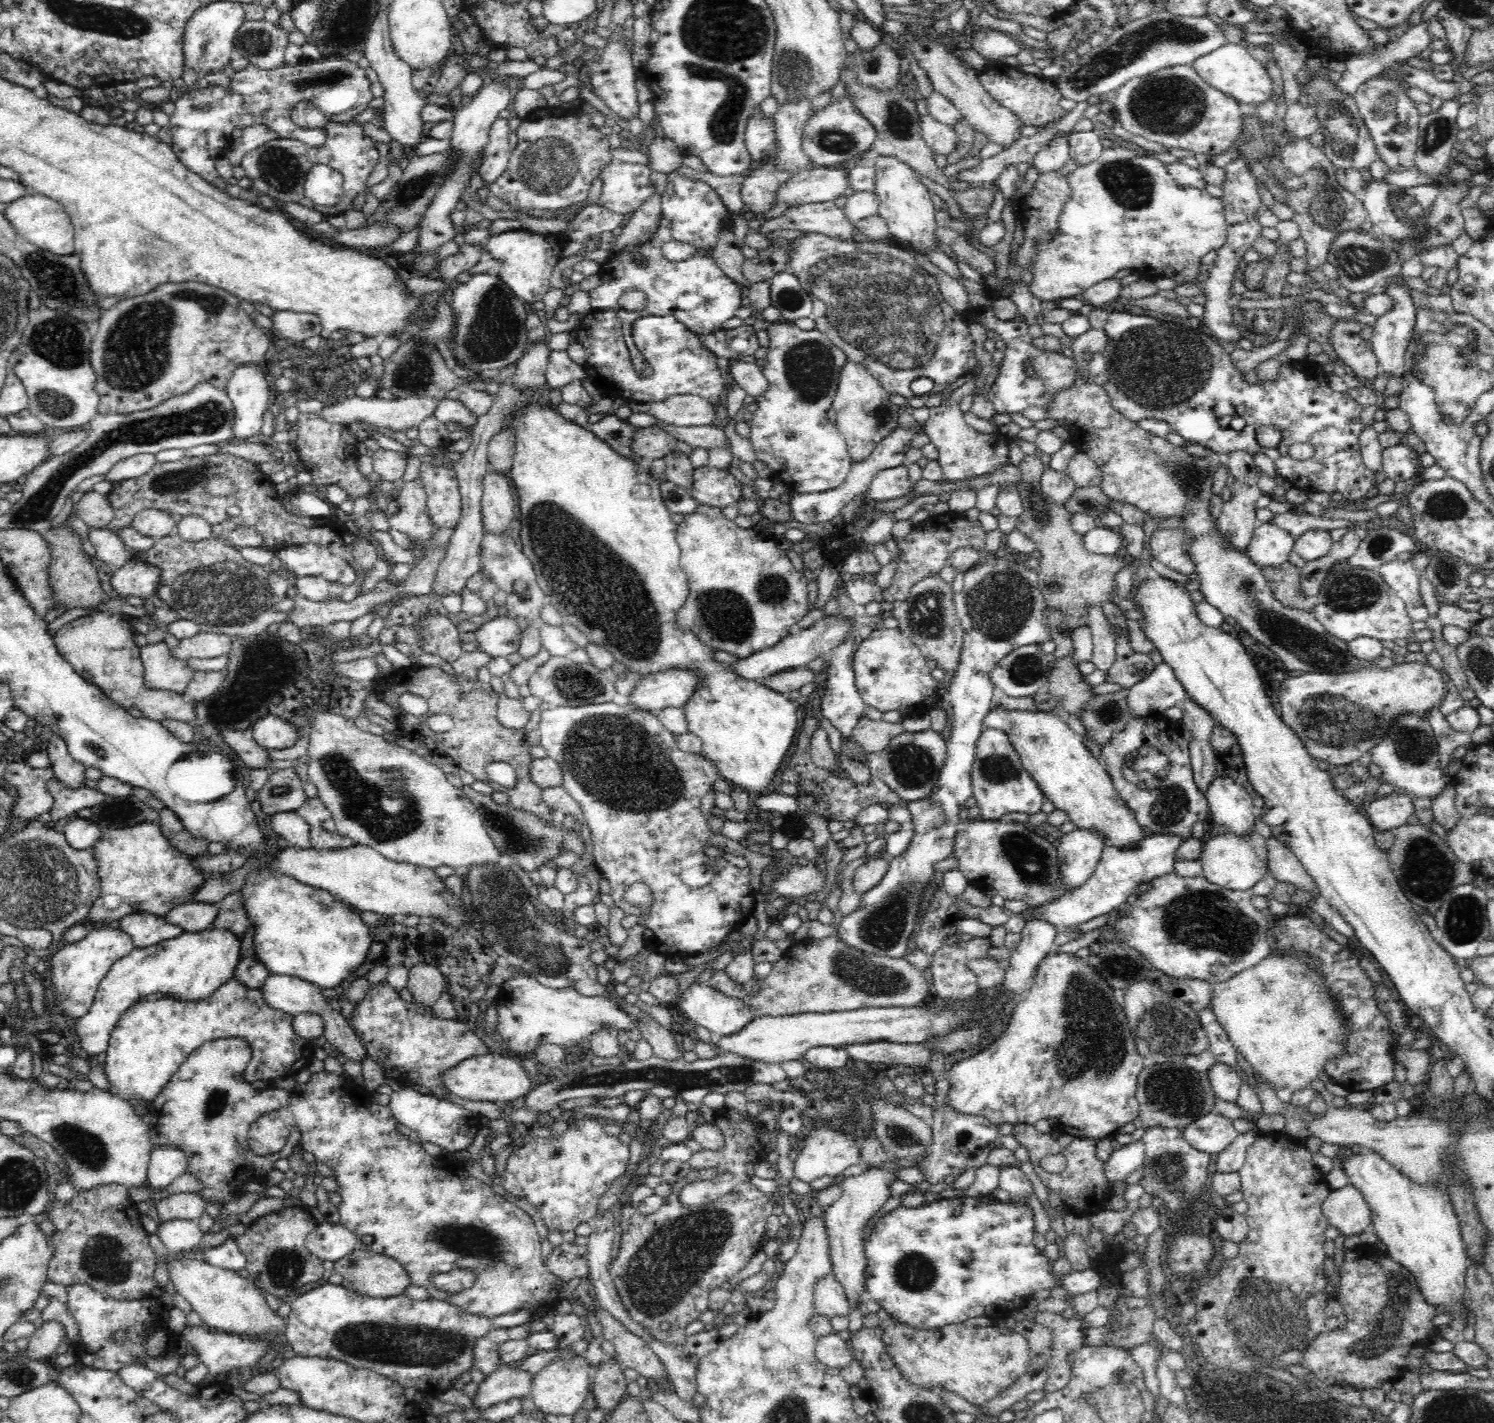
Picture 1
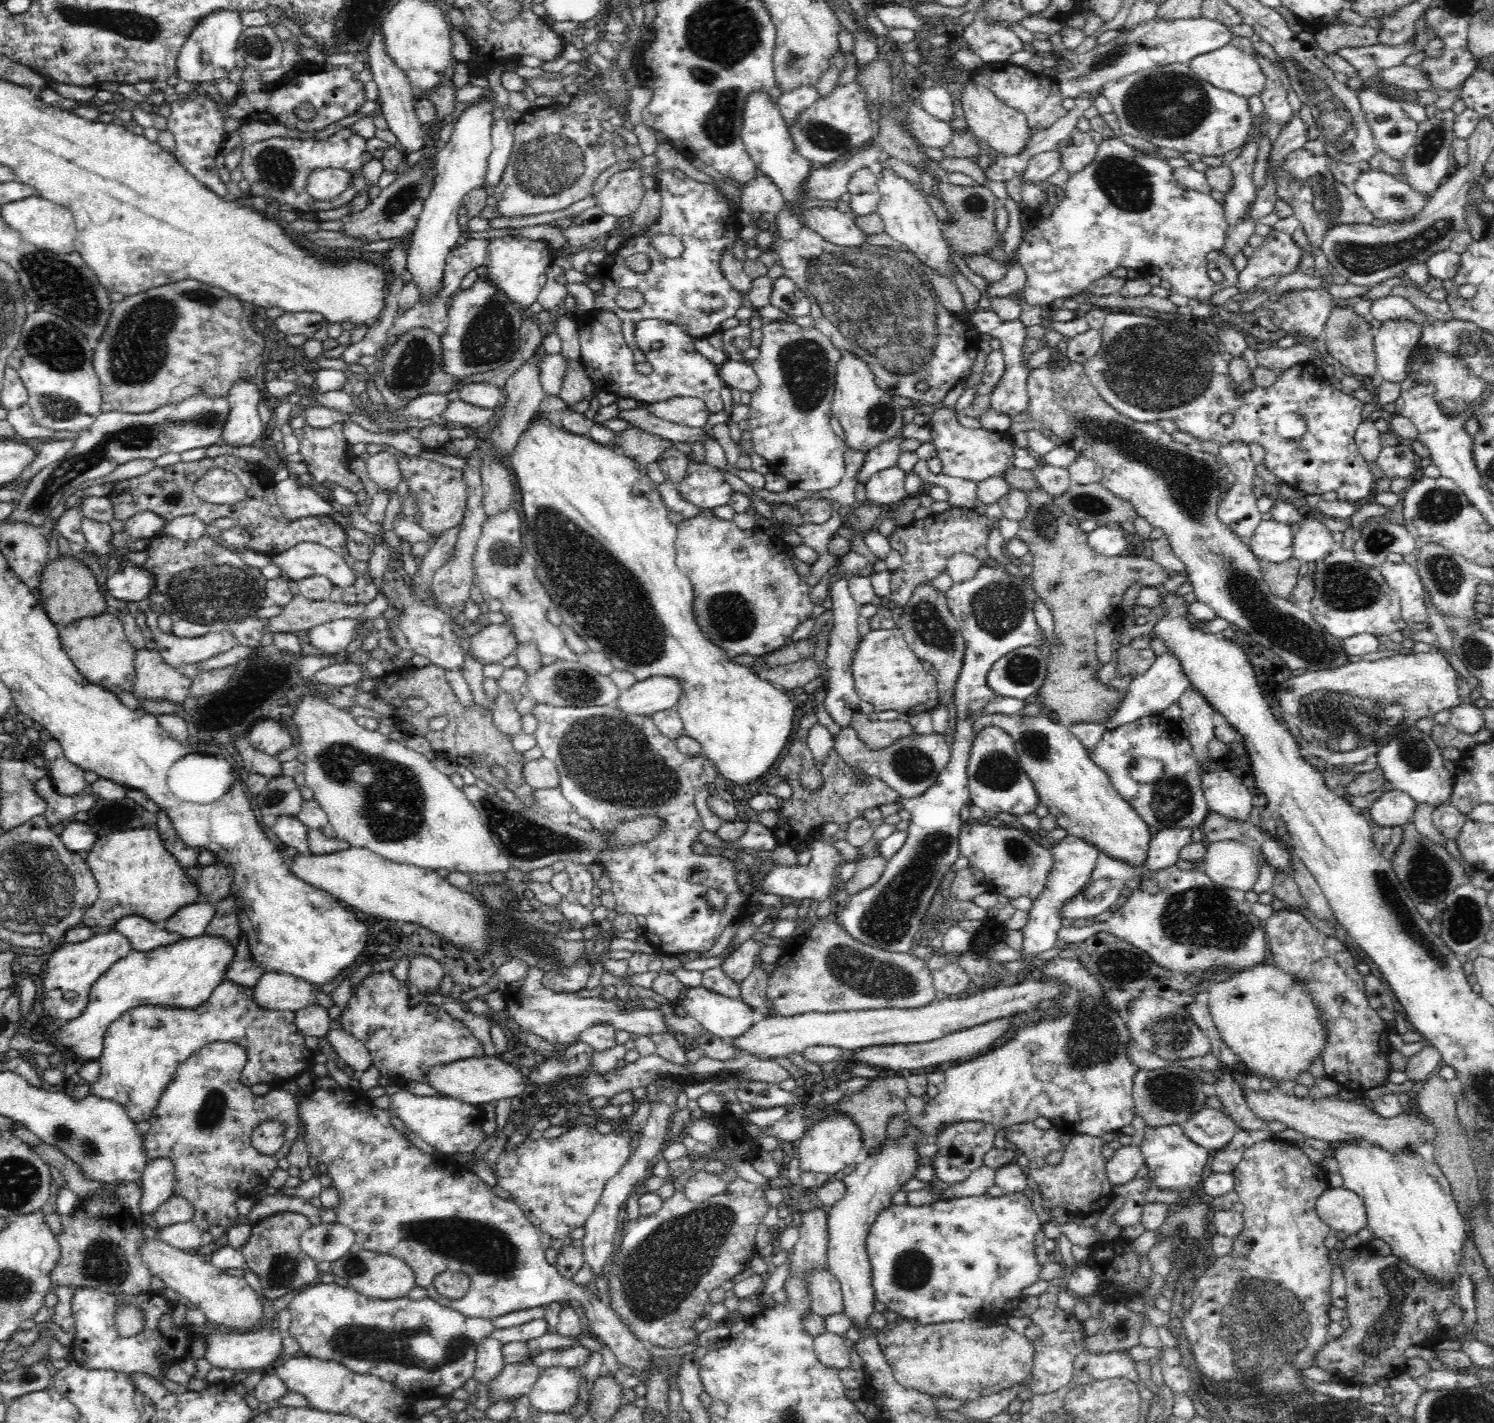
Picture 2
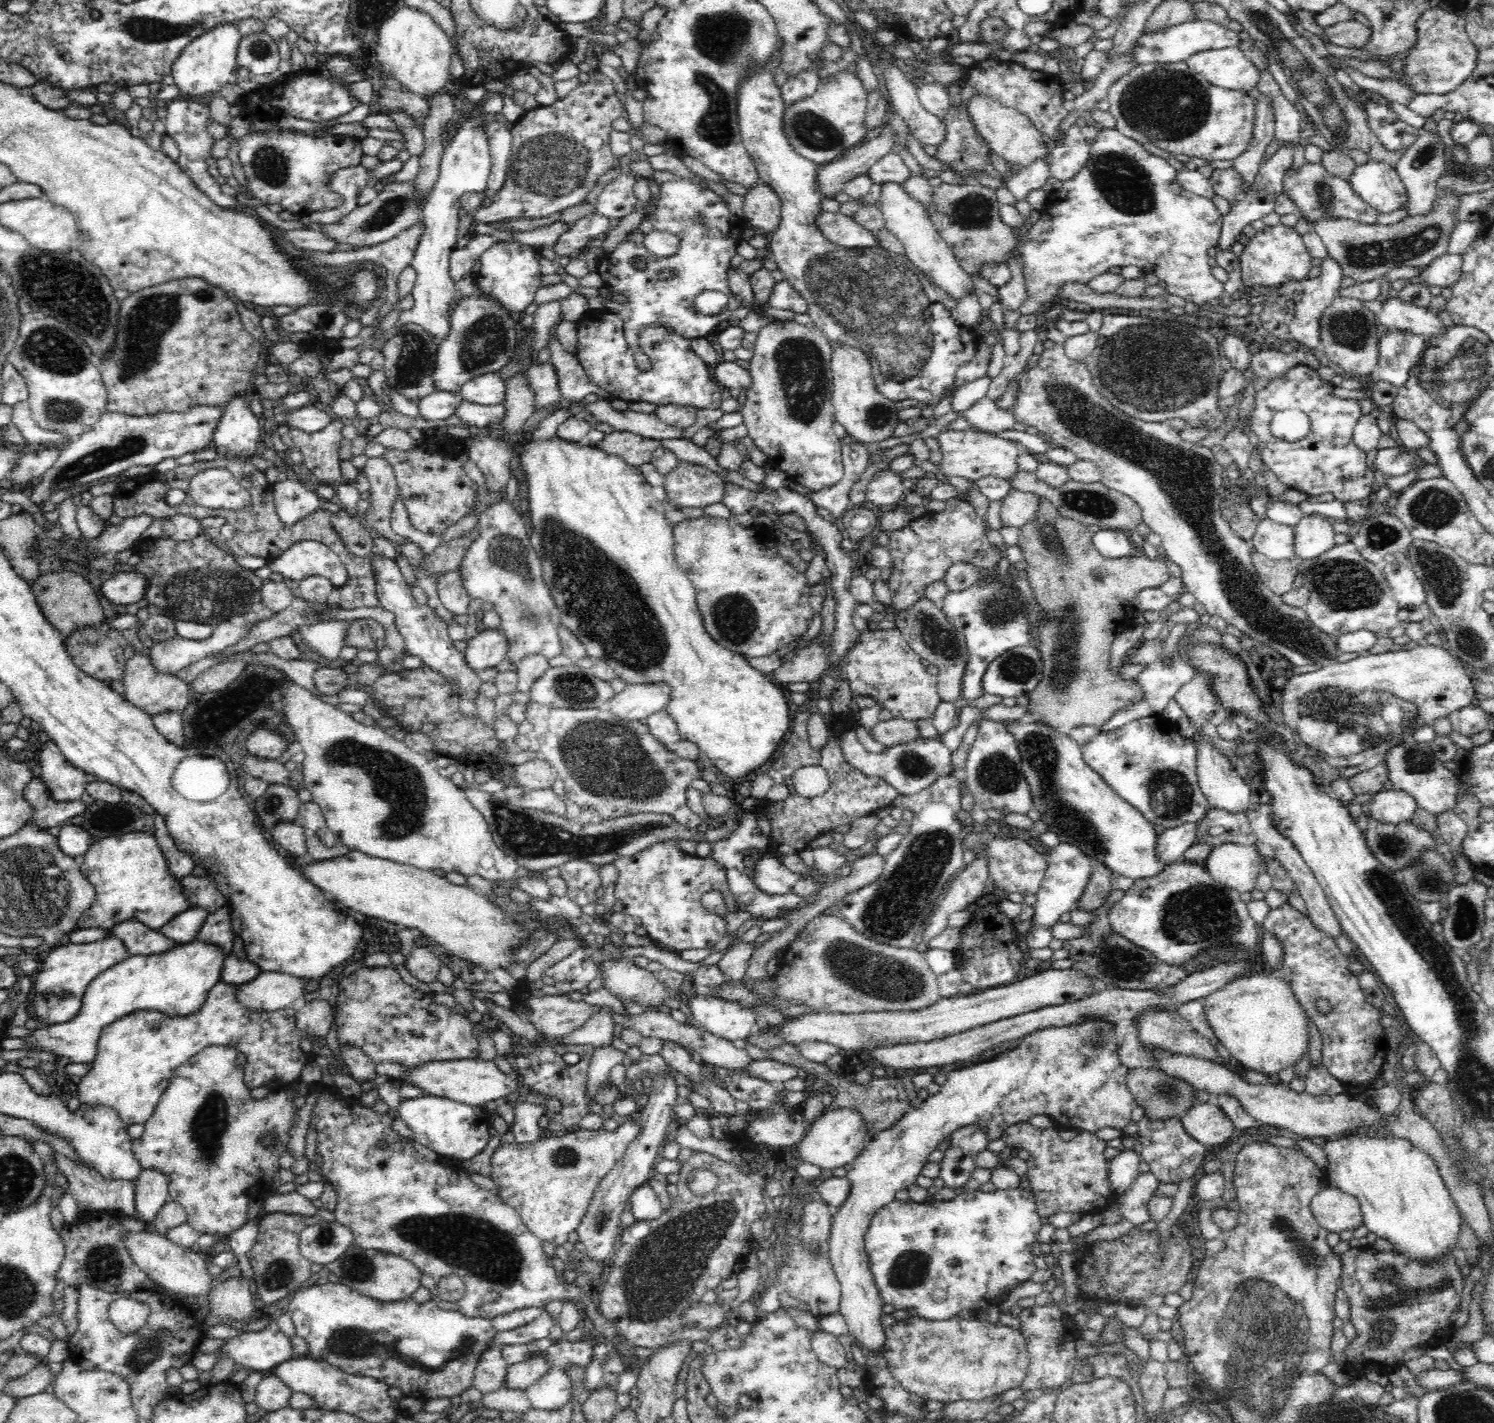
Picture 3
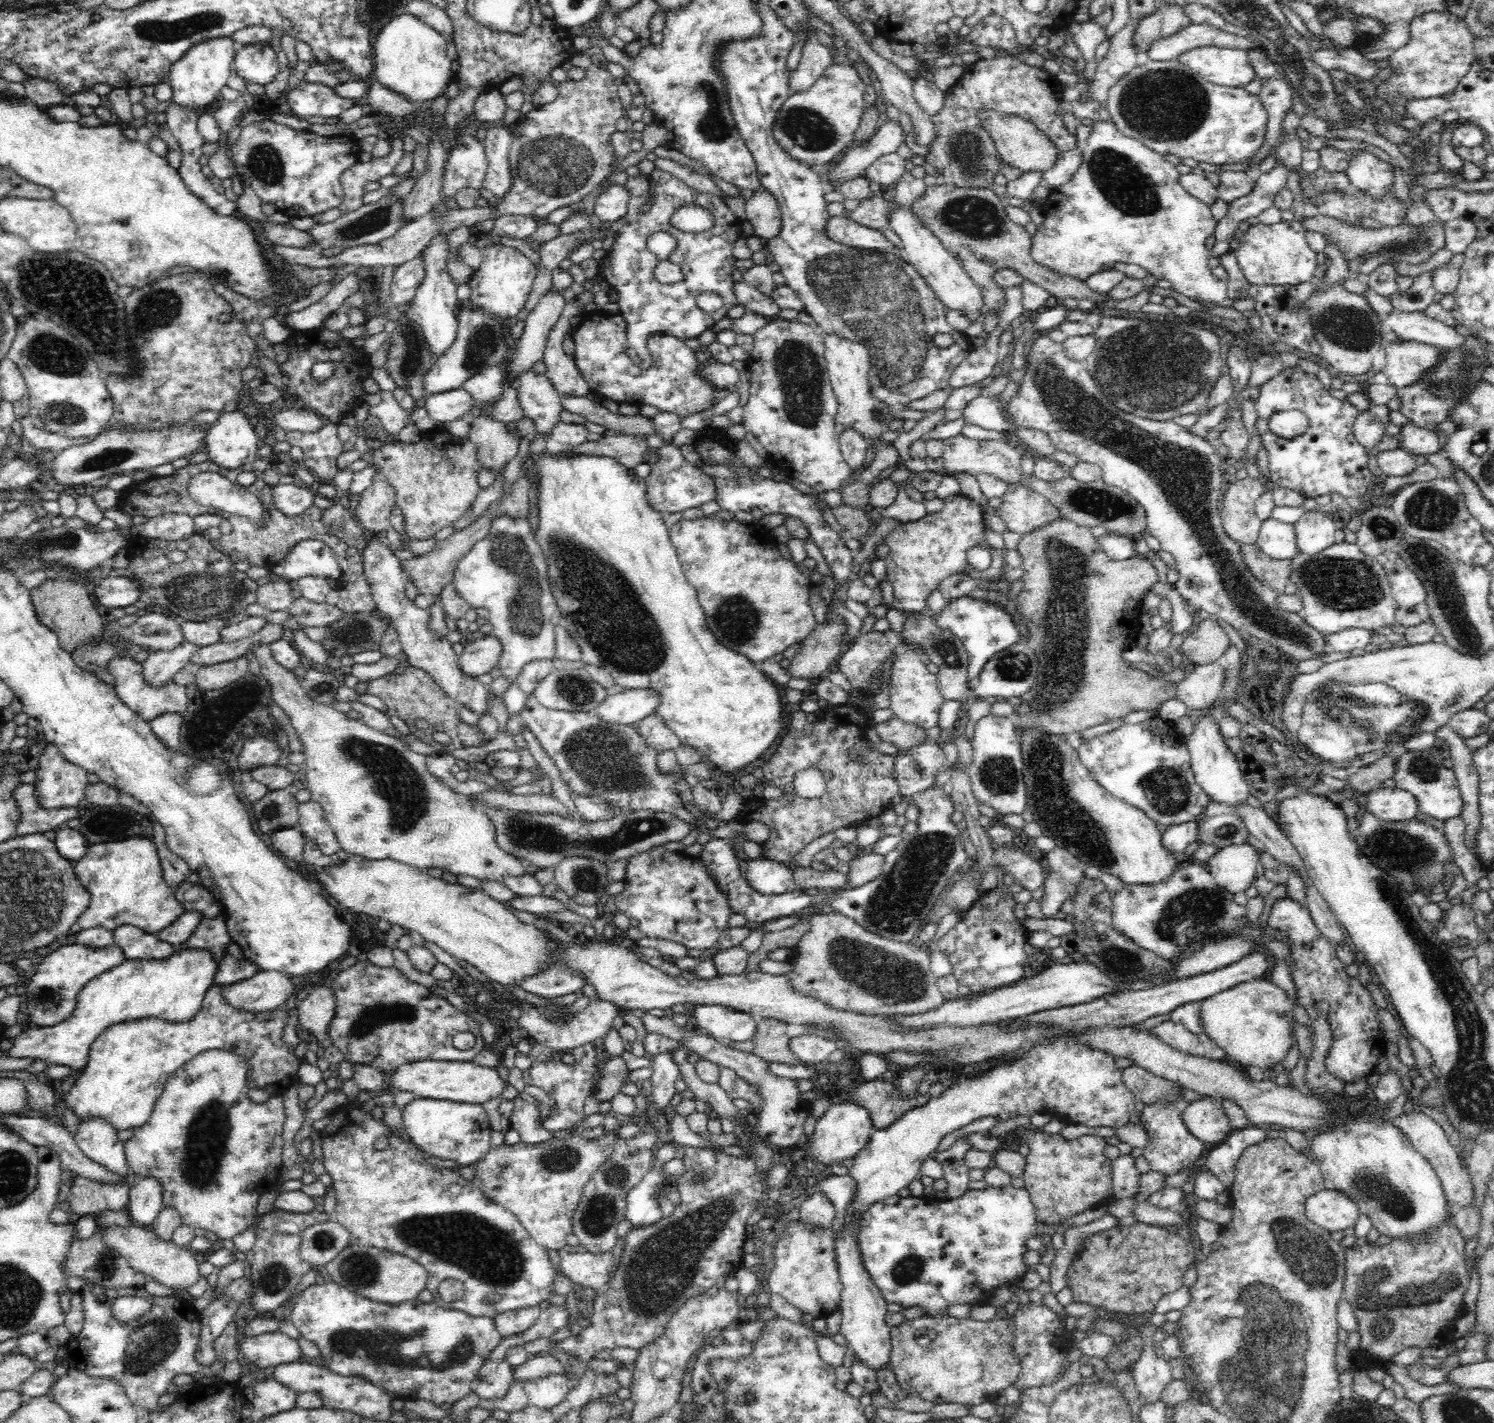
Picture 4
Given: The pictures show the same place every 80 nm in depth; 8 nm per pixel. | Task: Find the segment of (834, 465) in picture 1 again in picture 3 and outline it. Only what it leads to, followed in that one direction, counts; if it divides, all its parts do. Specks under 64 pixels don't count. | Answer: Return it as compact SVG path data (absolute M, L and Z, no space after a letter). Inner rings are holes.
M771 320L763 326L757 332L754 357L748 366L753 384L747 390L747 401L741 411L748 435L756 448L768 456L768 464L782 470L792 481L797 481L810 491L823 491L836 486L845 471L841 441L832 429L835 422L833 373L830 366L833 347L829 342L830 339L818 328L794 320Z

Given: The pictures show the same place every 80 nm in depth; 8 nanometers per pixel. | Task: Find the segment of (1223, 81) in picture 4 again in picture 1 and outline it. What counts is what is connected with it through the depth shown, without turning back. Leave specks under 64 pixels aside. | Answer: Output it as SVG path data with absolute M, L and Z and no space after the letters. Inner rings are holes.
M1232 43L1223 44L1210 54L1194 60L1193 67L1204 82L1238 99L1240 103L1260 105L1268 102L1272 96L1272 77L1268 74L1266 67L1251 55L1245 46Z

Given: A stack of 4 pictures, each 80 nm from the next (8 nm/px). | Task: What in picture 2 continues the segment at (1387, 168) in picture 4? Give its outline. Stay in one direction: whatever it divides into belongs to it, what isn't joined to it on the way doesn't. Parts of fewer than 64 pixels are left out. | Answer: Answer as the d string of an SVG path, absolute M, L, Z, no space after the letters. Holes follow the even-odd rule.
M1378 169L1362 171L1353 185L1373 218L1384 220L1384 225L1414 218L1429 201L1424 193L1414 191L1410 183L1394 178L1394 174Z

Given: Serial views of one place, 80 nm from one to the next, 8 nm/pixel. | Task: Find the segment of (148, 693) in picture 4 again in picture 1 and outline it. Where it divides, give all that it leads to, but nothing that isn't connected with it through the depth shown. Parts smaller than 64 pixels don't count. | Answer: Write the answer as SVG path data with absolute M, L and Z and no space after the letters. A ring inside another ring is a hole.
M158 642L140 649L140 660L144 668L144 688L156 691L176 693L183 696L188 683L194 676L186 661L176 660L171 656L168 644Z

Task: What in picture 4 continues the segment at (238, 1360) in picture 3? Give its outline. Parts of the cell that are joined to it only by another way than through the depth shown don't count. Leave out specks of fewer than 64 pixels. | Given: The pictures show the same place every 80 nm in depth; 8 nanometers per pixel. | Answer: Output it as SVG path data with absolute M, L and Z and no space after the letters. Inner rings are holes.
M266 1332L260 1336L244 1338L238 1345L238 1352L249 1364L258 1369L294 1362L302 1362L302 1348L297 1340L289 1338L282 1332Z

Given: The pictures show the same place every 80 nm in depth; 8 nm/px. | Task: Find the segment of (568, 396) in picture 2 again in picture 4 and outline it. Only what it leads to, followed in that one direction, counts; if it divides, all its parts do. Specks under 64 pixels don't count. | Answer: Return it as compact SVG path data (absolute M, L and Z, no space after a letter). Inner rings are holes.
M592 288L580 292L572 302L564 305L558 322L552 326L546 340L542 361L546 364L545 374L552 380L555 390L565 396L585 396L591 391L589 385L576 367L575 359L565 354L563 340L570 329L570 320L574 316L583 316L584 304L590 304L594 293Z

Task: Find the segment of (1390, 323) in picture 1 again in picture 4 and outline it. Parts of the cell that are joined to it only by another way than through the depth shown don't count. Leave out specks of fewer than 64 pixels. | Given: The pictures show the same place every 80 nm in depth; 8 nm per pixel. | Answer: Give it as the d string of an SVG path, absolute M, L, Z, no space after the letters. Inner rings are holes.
M1399 338L1396 342L1386 346L1386 366L1384 366L1382 373L1386 376L1390 385L1398 390L1406 388L1406 386L1410 386L1410 384L1414 384L1414 382L1426 376L1426 373L1436 367L1442 358L1444 356L1440 349L1424 343Z

